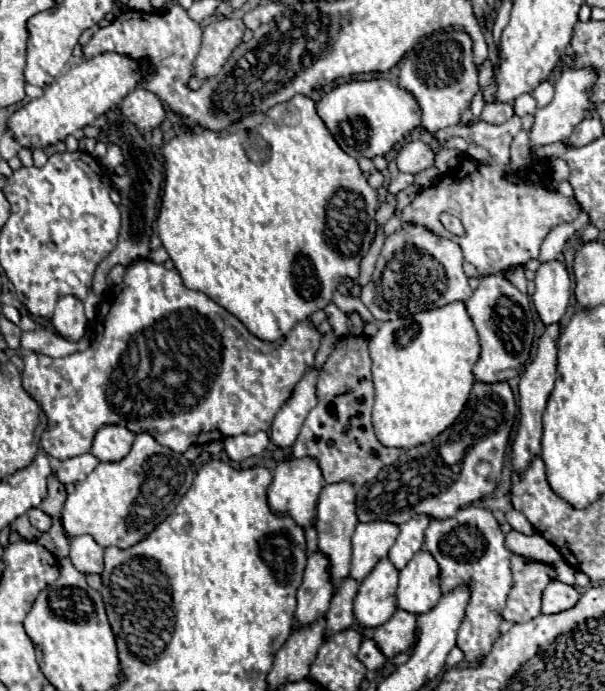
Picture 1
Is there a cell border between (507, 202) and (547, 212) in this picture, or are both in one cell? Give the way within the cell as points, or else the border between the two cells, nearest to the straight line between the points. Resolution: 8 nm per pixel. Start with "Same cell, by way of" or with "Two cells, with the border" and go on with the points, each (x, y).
Same cell, by way of (540, 215)

